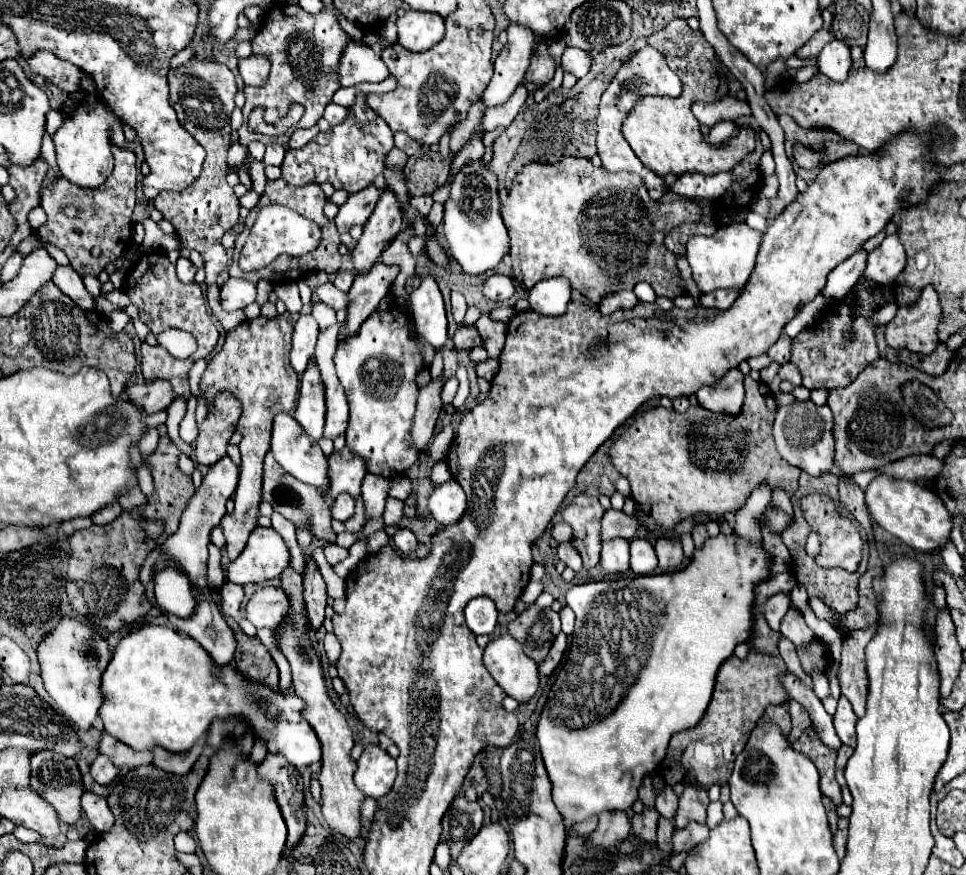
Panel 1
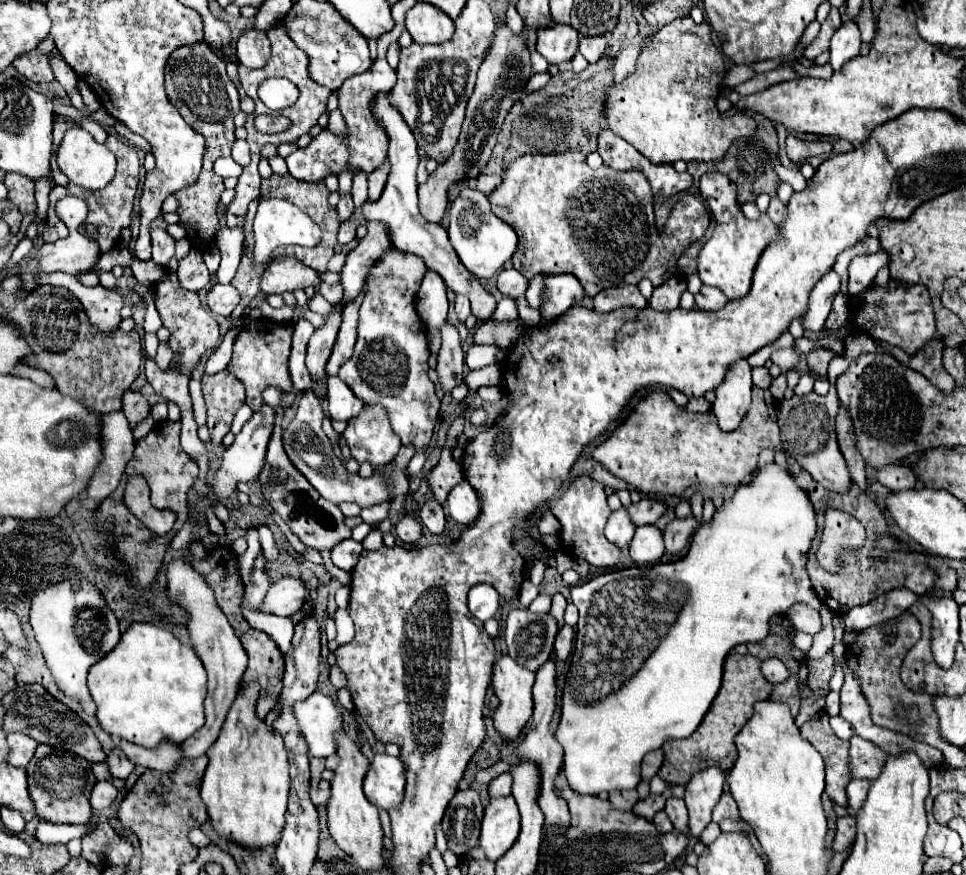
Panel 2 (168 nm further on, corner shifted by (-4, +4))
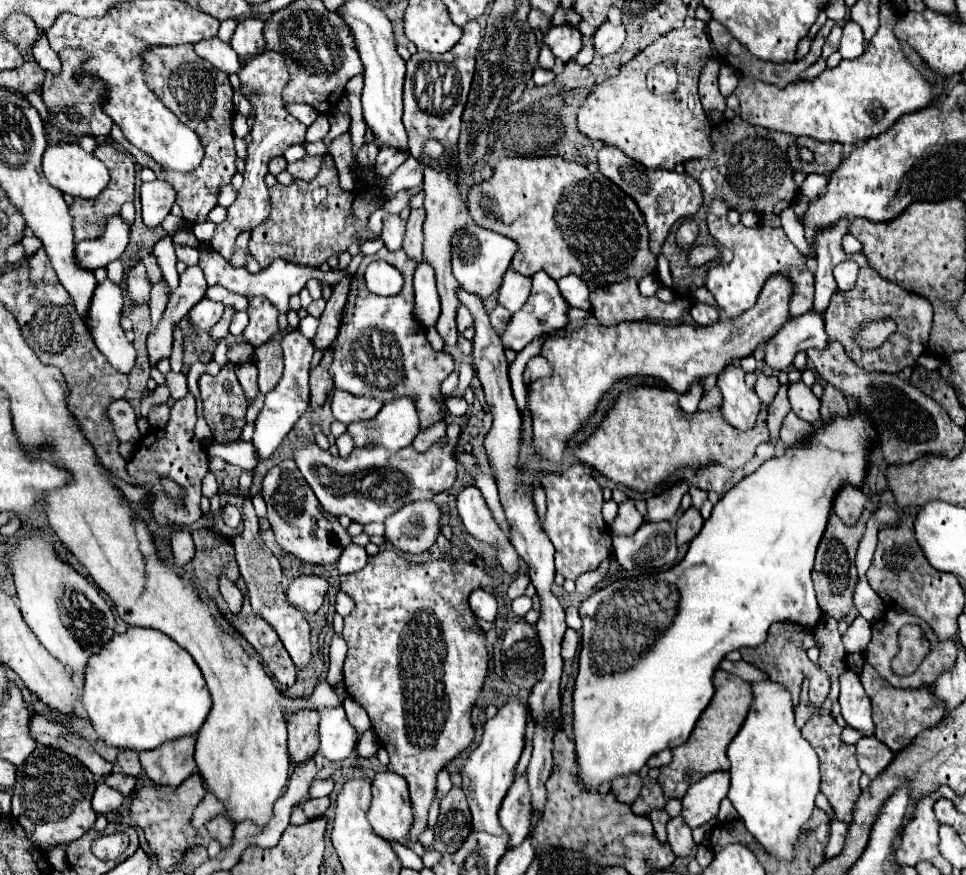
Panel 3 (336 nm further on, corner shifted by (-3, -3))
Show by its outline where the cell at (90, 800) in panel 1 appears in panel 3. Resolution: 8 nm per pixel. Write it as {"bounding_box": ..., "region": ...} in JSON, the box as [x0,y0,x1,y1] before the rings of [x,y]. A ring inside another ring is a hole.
{"bounding_box":[92,784,124,814],"region":[[[100,784],[92,796],[92,808],[96,814],[114,812],[122,806],[122,802],[124,802],[124,796],[106,784]]]}

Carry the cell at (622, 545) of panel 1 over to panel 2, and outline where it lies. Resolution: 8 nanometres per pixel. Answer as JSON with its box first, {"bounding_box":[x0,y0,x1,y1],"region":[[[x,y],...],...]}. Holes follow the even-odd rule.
{"bounding_box":[605,509,635,549],"region":[[[625,509],[613,511],[605,527],[605,537],[611,543],[615,543],[619,549],[629,549],[633,533],[635,533],[635,525],[631,525],[631,519],[627,517]]]}

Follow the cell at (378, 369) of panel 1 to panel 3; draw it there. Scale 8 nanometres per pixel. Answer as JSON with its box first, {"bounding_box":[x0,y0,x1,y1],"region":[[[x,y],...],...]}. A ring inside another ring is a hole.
{"bounding_box":[330,248,454,428],"region":[[[382,248],[374,256],[364,256],[356,276],[350,282],[350,294],[344,306],[340,330],[330,344],[334,360],[330,364],[330,376],[334,386],[366,398],[382,398],[390,402],[398,396],[410,396],[416,402],[420,428],[428,428],[432,422],[446,418],[446,400],[440,392],[440,384],[454,370],[454,358],[448,350],[436,352],[426,340],[426,330],[414,320],[414,290],[412,274],[416,262],[406,258],[404,250],[390,252]],[[372,260],[386,260],[398,268],[404,276],[404,288],[396,296],[376,296],[368,292],[364,284],[364,270]]]}

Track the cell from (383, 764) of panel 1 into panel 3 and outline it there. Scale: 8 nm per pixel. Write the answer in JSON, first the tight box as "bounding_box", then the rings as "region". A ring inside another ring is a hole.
{"bounding_box":[368,772,426,856],"region":[[[378,772],[374,782],[372,782],[372,804],[368,810],[368,822],[372,826],[372,832],[380,836],[386,842],[398,842],[404,844],[406,848],[414,850],[418,856],[422,856],[426,850],[420,844],[420,840],[410,838],[410,826],[414,822],[414,812],[408,796],[408,784],[402,776],[394,772]]]}

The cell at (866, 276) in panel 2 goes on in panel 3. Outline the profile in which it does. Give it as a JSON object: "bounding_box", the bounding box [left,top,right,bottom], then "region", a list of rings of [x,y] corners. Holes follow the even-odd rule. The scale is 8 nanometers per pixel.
{"bounding_box":[834,260,858,290],"region":[[[844,260],[834,268],[834,280],[838,284],[838,290],[850,290],[856,284],[856,276],[858,276],[858,264],[854,260]]]}

